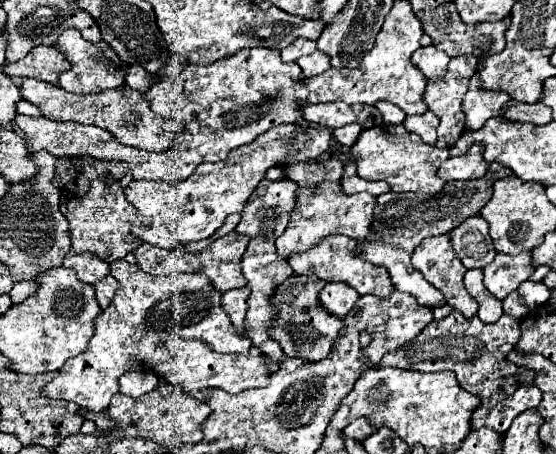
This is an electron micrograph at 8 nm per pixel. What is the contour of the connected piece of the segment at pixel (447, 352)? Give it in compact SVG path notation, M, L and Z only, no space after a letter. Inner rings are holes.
M452 310L450 316L442 320L432 320L424 332L404 344L402 348L394 352L386 352L382 360L376 364L376 368L406 368L406 370L420 370L420 372L442 372L452 370L458 376L458 382L466 386L466 390L472 390L482 402L474 410L470 426L472 430L478 428L492 428L498 432L506 432L510 428L510 422L514 420L514 414L520 414L522 410L536 408L540 402L540 390L536 386L518 386L514 396L502 394L500 384L504 376L516 376L516 366L508 362L508 352L514 348L514 344L520 338L518 322L510 316L502 316L494 324L482 324L478 316L464 318L460 312Z

